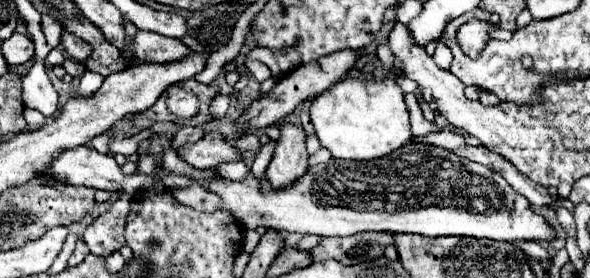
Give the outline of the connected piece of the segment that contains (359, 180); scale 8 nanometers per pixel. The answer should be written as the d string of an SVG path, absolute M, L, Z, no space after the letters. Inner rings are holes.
M409 142L405 148L383 156L381 160L373 160L369 164L353 162L353 160L335 160L331 158L325 164L317 164L309 168L309 172L293 186L283 190L271 190L267 182L259 184L253 174L243 182L231 180L215 180L213 184L201 184L187 176L169 176L163 170L155 172L161 178L161 184L167 188L175 188L175 196L181 204L193 206L201 212L215 212L217 208L229 208L245 228L275 228L285 232L303 232L303 234L319 234L319 236L351 236L357 232L379 230L379 232L415 232L423 236L473 236L473 238L489 238L503 242L551 242L555 240L555 230L551 224L537 212L531 210L529 200L515 192L507 180L467 158L457 156L455 152Z

